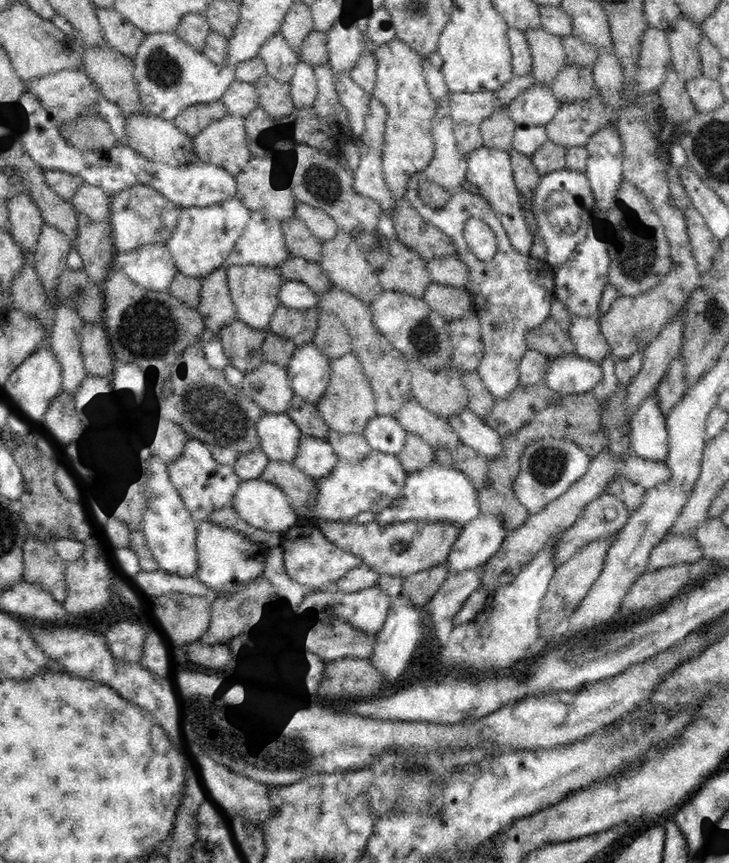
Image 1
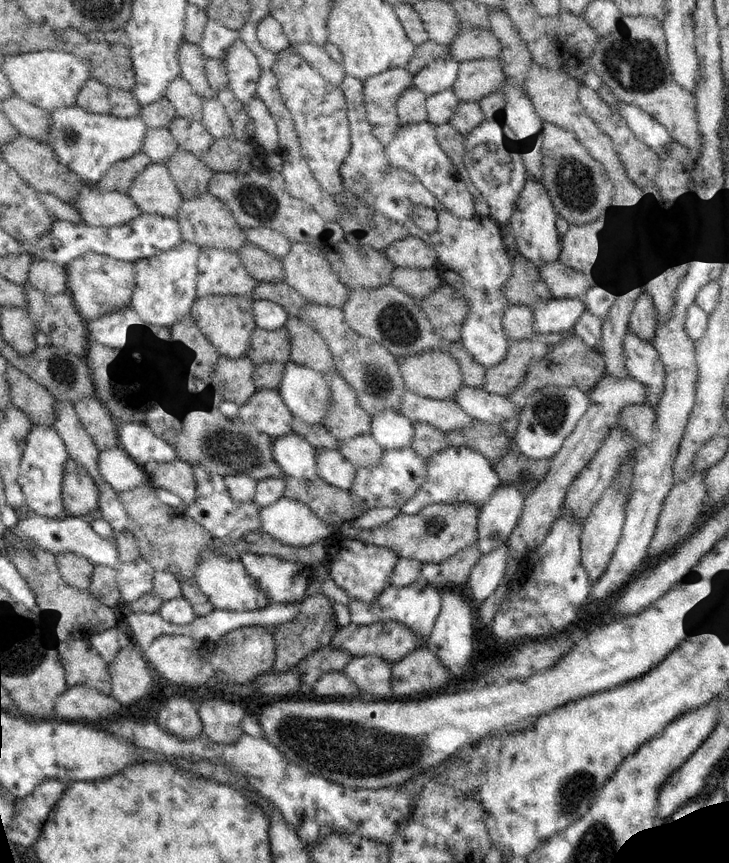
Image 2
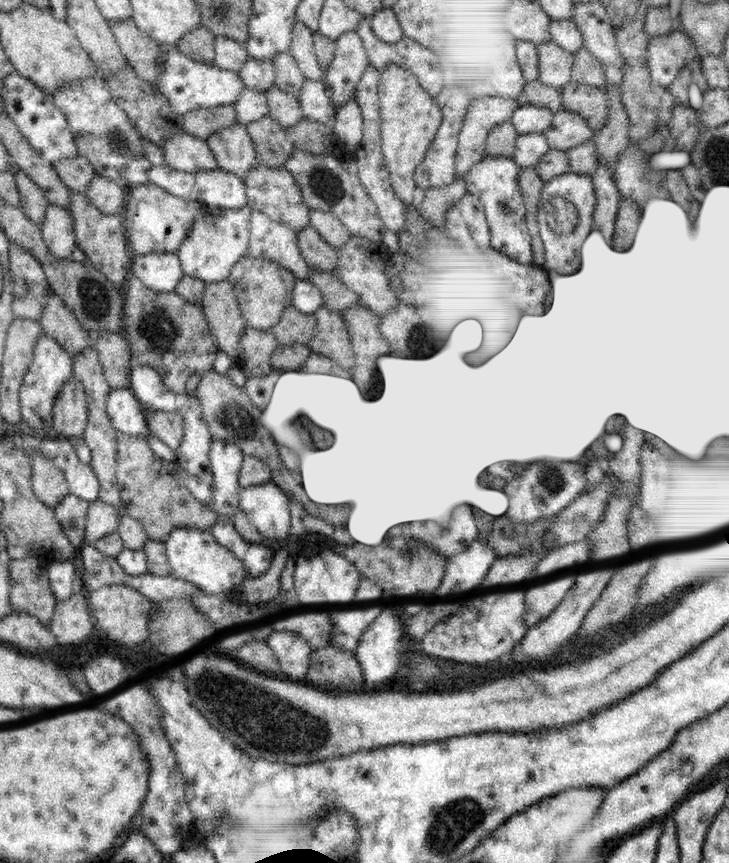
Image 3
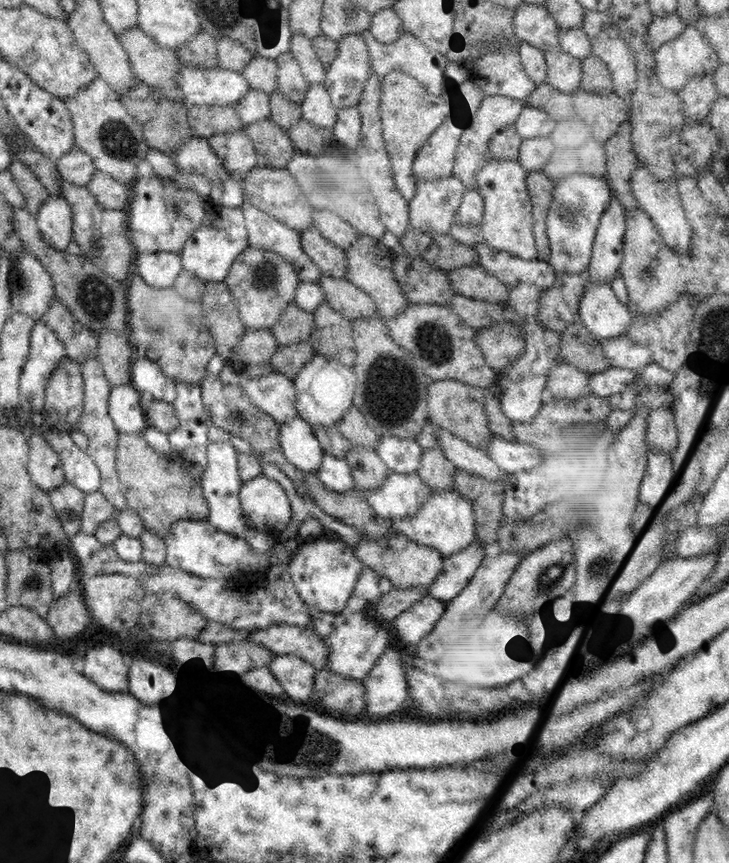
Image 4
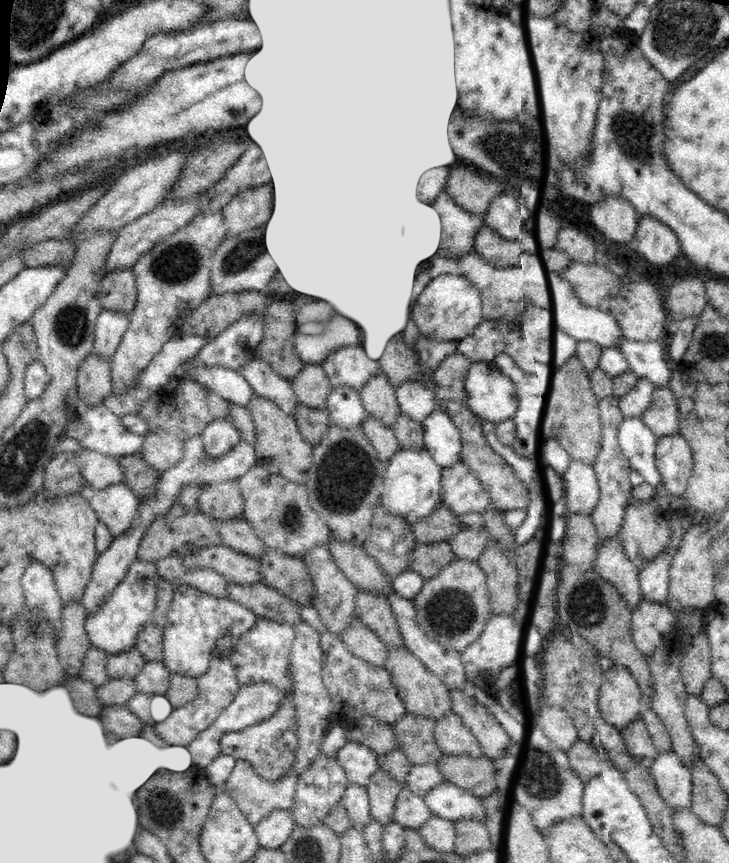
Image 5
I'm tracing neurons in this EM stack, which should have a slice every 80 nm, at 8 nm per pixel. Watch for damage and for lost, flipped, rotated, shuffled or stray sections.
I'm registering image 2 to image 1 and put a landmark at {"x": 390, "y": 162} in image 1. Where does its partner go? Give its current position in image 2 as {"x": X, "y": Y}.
{"x": 316, "y": 163}

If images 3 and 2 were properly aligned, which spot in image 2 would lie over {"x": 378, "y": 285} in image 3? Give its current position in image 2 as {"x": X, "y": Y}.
{"x": 334, "y": 283}

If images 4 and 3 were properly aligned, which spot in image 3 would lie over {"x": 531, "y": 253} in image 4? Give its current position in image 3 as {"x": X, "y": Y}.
{"x": 524, "y": 256}

